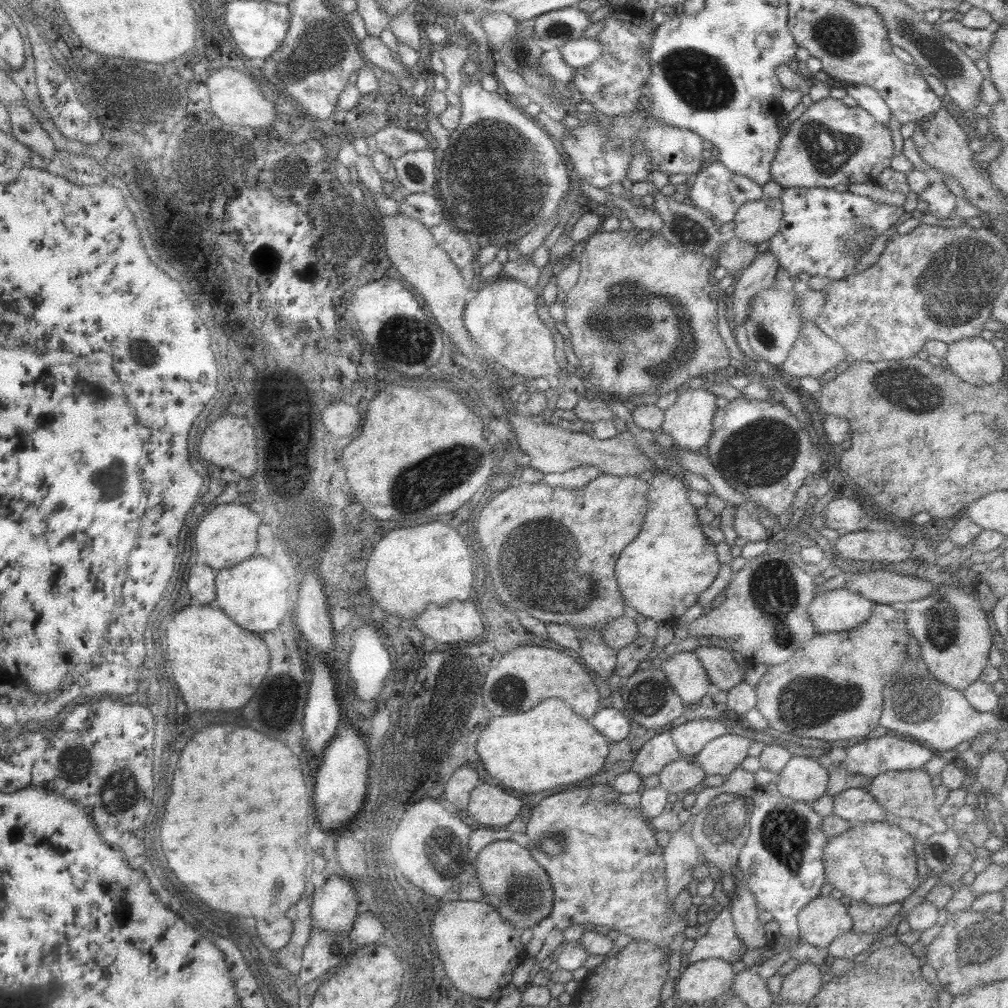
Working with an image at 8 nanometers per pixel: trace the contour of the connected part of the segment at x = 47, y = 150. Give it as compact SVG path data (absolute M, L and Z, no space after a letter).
M12 104L6 108L12 137L35 154L49 160L55 154L52 140L41 128L38 120L23 104Z

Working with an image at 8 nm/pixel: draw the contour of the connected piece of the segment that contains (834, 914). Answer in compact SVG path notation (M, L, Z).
M831 896L807 902L796 915L796 924L798 938L815 948L826 948L837 935L852 929L847 908Z

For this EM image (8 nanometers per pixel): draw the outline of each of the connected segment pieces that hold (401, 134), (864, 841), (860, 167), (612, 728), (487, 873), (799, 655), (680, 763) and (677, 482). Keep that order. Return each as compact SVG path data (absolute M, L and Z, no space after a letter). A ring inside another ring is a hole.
M385 126L374 132L376 150L390 159L397 158L406 152L423 150L433 147L428 136L423 136L408 128Z
M895 821L855 823L823 846L824 882L853 902L886 906L910 896L919 886L913 840Z
M831 97L823 98L817 102L811 103L804 111L803 114L799 115L792 123L787 126L789 129L785 132L779 144L776 148L775 156L771 157L771 164L769 170L770 181L780 184L782 188L828 188L833 189L839 184L861 184L861 183L872 183L875 178L879 176L882 170L889 167L889 161L892 158L893 142L891 141L891 135L889 135L888 127L884 127L882 124L875 122L875 119L867 114L862 108L857 106L849 107L843 104L839 99Z
M608 706L598 709L589 724L613 743L623 740L629 734L628 719L619 706Z
M511 840L494 841L479 850L474 863L475 877L482 890L483 900L491 906L491 909L503 916L511 926L515 926L519 930L531 929L540 920L548 918L553 902L553 889L547 878L547 872L543 872L543 868L540 868L539 864L531 859L531 854L525 848L521 848L519 844Z
M875 603L870 615L855 628L845 632L816 634L806 640L789 660L769 666L754 688L754 708L765 718L770 732L787 732L783 736L803 736L801 740L864 740L878 726L882 711L884 684L901 669L908 658L905 653L909 631L904 612L886 603Z
M694 756L679 757L666 764L657 774L659 778L658 786L669 794L679 794L679 792L690 792L694 786L701 783L706 774L696 763Z
M656 472L647 481L644 517L637 536L627 543L614 564L614 577L624 604L631 606L637 614L651 618L653 622L665 622L679 618L690 606L697 603L697 596L705 590L719 570L713 543L702 533L697 520L696 508L687 499L688 486L671 472Z

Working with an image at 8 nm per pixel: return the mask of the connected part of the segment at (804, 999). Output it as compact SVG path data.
M801 961L795 970L783 976L781 982L781 1002L789 1004L807 1004L821 988L823 969L809 961Z

